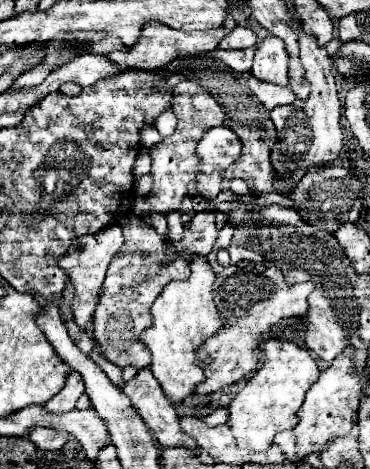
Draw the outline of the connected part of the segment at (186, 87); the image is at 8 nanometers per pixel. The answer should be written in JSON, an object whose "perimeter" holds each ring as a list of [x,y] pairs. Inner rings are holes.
{"perimeter":[[[182,80],[174,88],[172,110],[178,116],[178,128],[168,140],[160,142],[158,146],[154,146],[150,150],[154,188],[148,198],[134,198],[134,204],[132,204],[134,214],[138,214],[138,216],[142,216],[142,214],[152,216],[156,212],[168,214],[170,210],[180,206],[182,198],[186,196],[188,182],[196,180],[196,144],[200,142],[200,136],[204,136],[204,132],[208,128],[224,124],[224,118],[226,118],[226,114],[222,112],[222,108],[214,100],[214,96],[212,96],[212,100],[208,96],[210,94],[194,80]]]}

